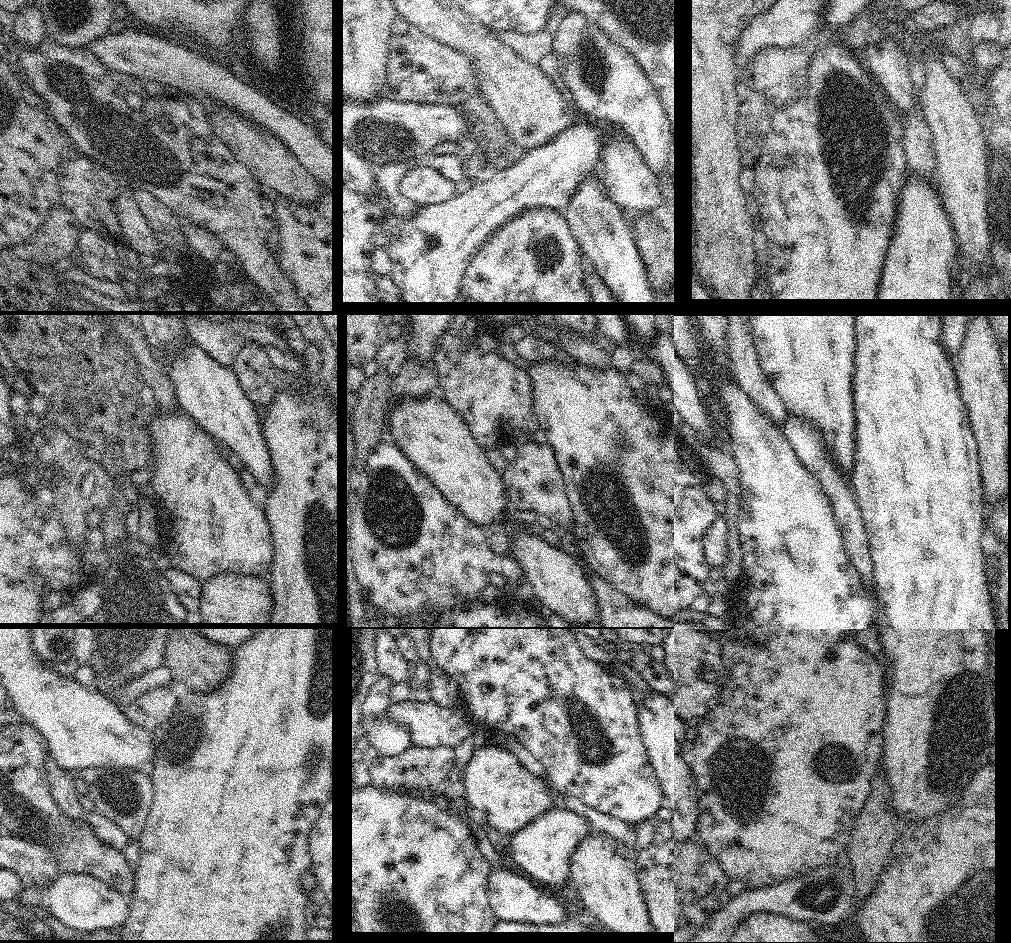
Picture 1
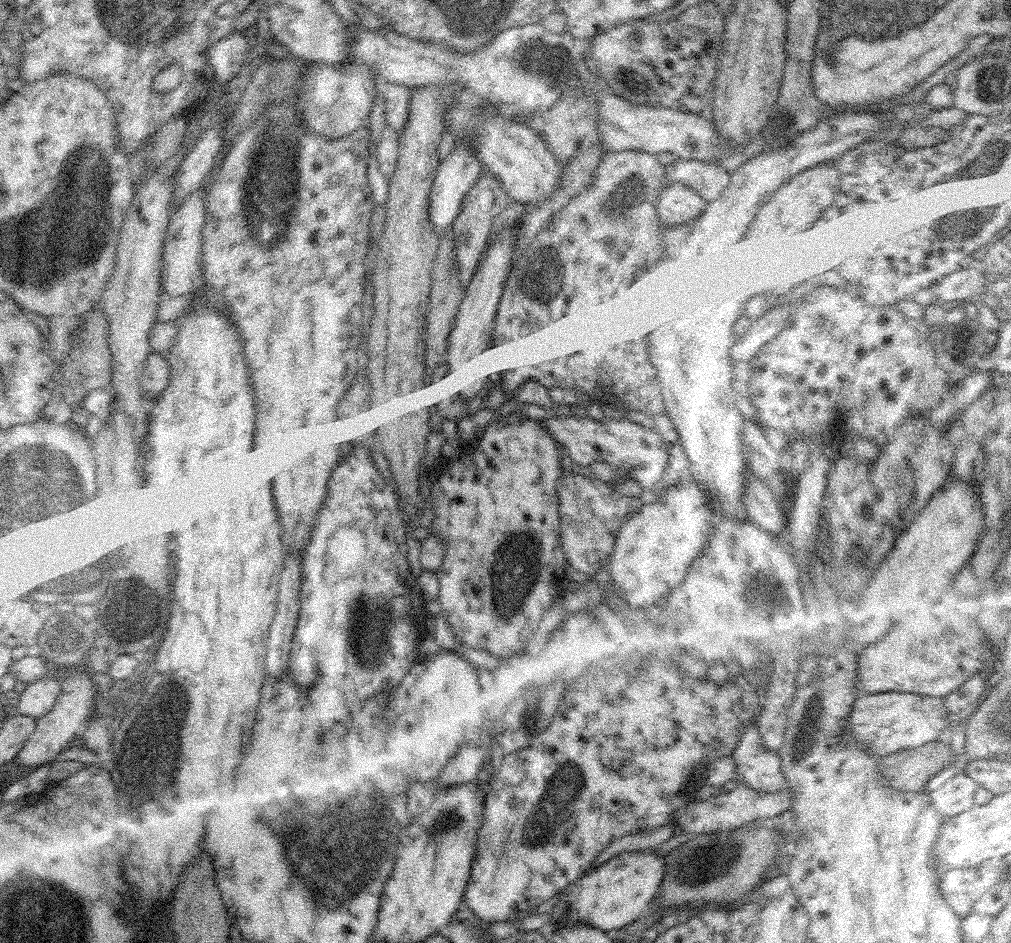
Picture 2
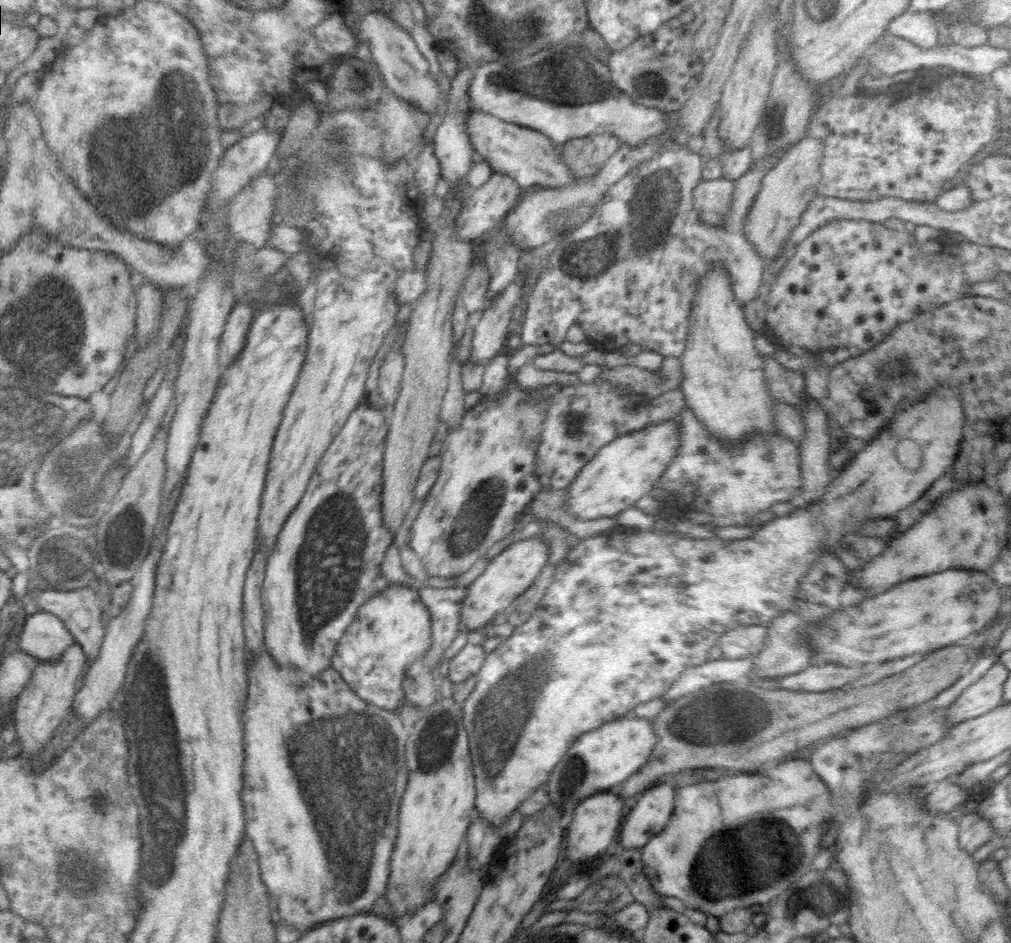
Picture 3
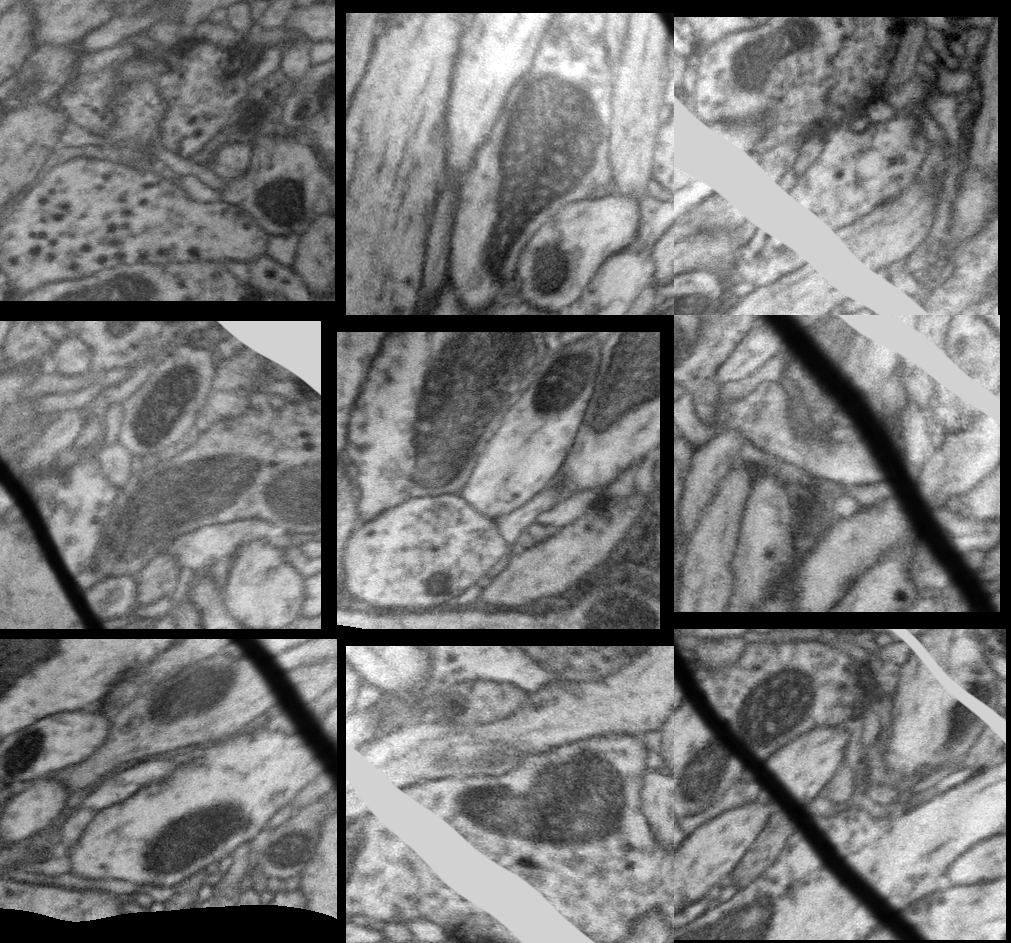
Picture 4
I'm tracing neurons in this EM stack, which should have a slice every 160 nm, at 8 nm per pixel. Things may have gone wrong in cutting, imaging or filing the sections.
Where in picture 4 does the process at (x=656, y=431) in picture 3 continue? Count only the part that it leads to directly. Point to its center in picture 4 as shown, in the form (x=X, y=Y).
(x=800, y=771)

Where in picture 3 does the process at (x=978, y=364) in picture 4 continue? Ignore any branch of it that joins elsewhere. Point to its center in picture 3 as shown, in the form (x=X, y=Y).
(x=452, y=147)

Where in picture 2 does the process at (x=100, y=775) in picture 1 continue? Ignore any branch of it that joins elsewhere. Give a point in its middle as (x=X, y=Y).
(x=963, y=886)

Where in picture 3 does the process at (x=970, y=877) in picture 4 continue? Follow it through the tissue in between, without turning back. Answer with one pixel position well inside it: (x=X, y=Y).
(x=970, y=531)

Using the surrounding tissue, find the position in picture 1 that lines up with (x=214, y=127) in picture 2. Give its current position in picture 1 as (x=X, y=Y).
(x=905, y=94)

